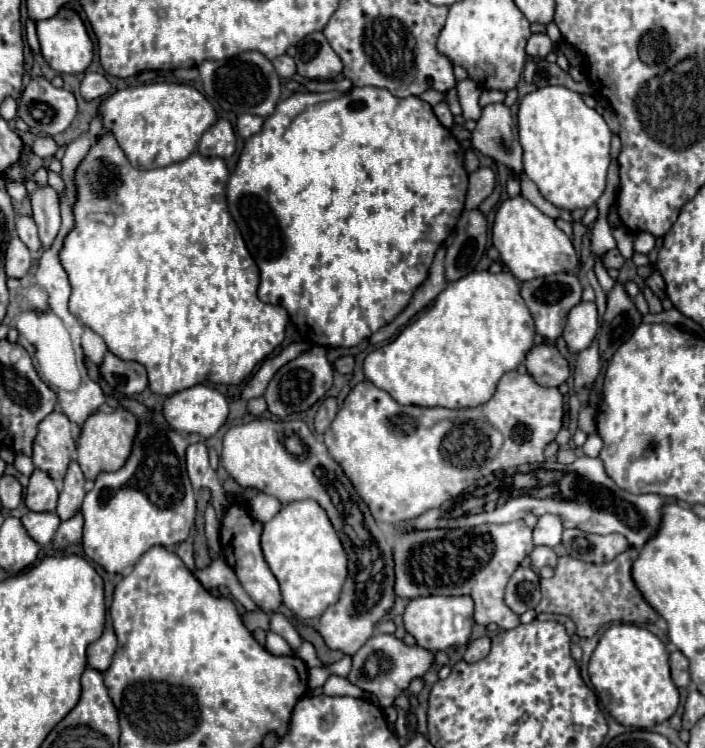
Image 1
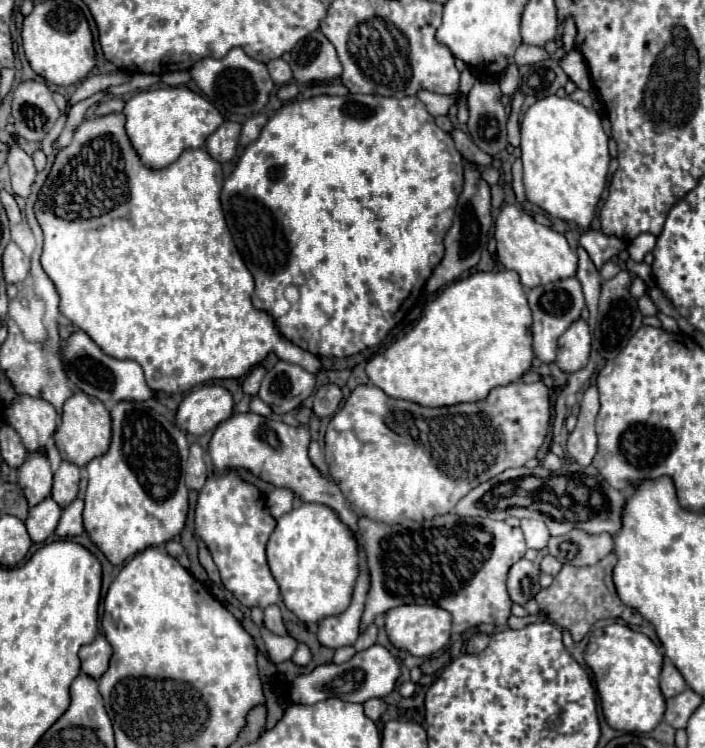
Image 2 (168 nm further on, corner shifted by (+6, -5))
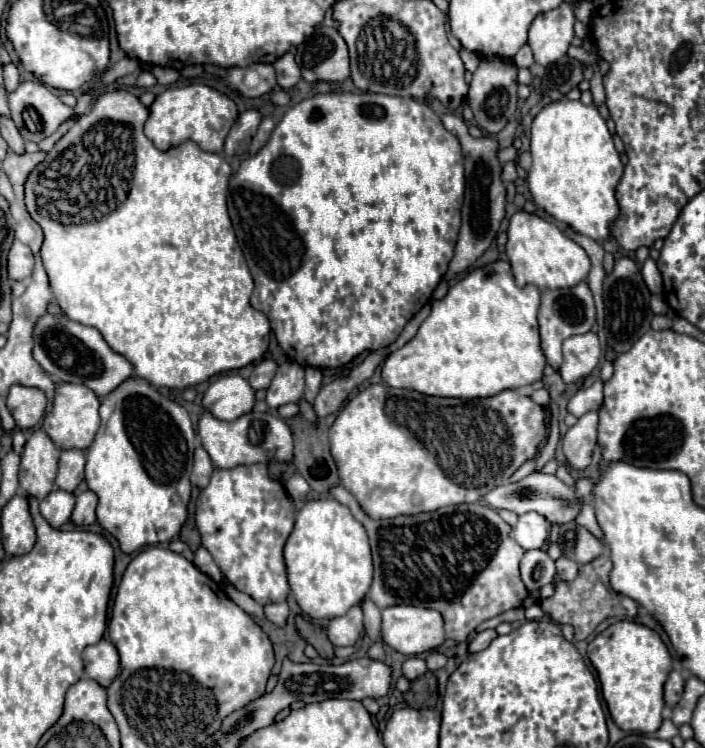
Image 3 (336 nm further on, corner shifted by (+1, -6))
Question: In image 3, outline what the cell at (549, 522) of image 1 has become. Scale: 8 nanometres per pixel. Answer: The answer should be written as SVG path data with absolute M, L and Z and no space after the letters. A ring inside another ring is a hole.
M530 511L518 517L518 523L512 527L512 535L520 547L540 549L548 539L548 529L548 521L542 515Z

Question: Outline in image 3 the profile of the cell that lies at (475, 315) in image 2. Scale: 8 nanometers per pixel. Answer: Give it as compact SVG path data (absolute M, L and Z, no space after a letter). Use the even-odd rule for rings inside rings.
M494 261L486 267L474 269L466 277L458 279L444 299L432 303L432 313L420 325L416 337L402 349L388 355L382 365L382 379L390 387L414 389L434 397L460 399L492 397L506 389L532 385L534 381L542 379L546 367L546 357L540 349L538 309L540 291L534 285L518 287L508 261Z

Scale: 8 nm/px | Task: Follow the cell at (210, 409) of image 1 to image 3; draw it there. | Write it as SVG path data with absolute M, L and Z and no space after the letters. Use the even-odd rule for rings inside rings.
M224 375L216 379L202 399L202 407L222 421L234 421L240 415L250 413L254 403L254 389L240 375Z

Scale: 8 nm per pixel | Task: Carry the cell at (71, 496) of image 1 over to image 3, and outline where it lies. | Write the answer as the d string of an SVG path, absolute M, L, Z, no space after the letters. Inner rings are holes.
M64 449L60 453L60 465L56 475L56 485L64 491L74 491L84 479L86 455L82 449Z

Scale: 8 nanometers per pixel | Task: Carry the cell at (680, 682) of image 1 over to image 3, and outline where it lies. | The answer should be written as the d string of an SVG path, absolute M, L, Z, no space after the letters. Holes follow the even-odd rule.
M672 671L668 675L666 685L664 685L664 703L666 703L666 707L672 709L680 701L682 691L684 691L684 677L678 671Z

